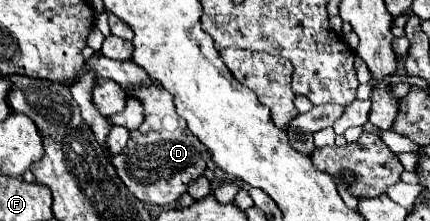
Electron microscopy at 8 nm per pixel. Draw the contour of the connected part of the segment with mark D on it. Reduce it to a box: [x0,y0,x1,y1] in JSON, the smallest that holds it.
[111,81,209,205]

